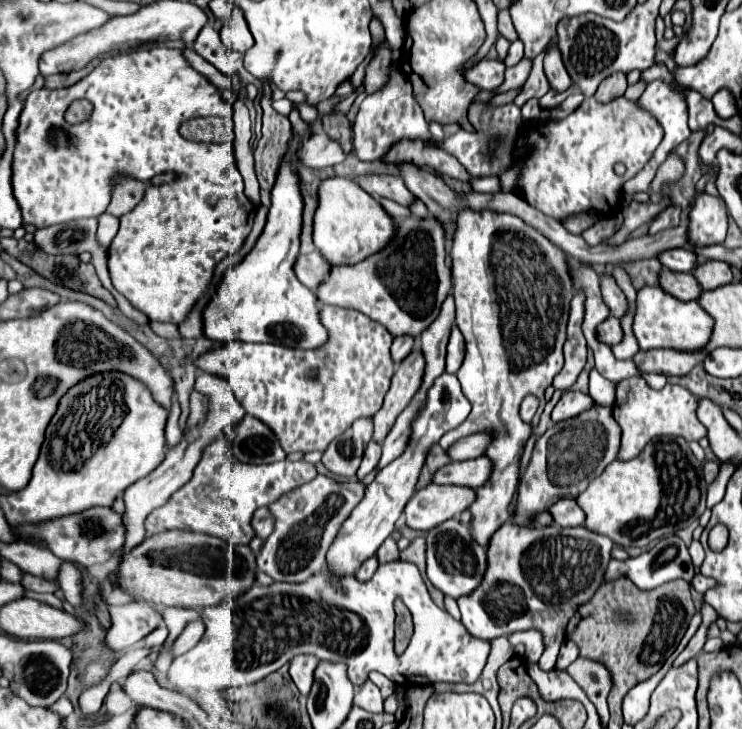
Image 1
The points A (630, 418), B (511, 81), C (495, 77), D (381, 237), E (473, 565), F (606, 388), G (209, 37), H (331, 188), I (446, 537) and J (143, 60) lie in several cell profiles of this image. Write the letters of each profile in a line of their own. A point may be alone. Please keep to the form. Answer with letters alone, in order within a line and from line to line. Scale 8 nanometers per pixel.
A
B
C
D H
E I
F
G
J

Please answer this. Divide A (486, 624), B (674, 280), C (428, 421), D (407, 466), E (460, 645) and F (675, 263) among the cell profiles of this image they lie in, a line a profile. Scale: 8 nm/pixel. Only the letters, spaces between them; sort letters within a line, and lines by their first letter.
A
B
C D
E
F

